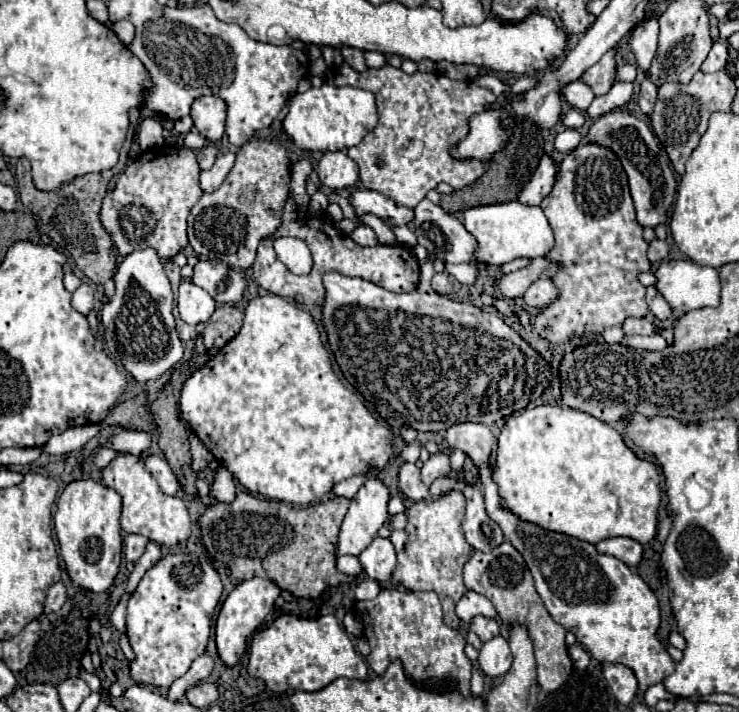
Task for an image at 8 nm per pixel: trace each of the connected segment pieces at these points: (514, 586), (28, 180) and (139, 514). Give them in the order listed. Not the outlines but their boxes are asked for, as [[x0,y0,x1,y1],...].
[[463,542,573,692],[15,158,117,286],[103,454,191,546]]

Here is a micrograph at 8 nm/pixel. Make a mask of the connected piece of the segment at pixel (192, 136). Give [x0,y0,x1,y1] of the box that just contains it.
[185,130,207,152]

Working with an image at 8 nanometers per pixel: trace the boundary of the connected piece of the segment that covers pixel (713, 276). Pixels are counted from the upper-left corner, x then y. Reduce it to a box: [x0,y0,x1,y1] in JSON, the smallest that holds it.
[655,260,721,316]

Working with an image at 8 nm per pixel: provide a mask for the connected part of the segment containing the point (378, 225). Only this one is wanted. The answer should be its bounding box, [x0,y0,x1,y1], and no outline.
[359,216,397,246]

